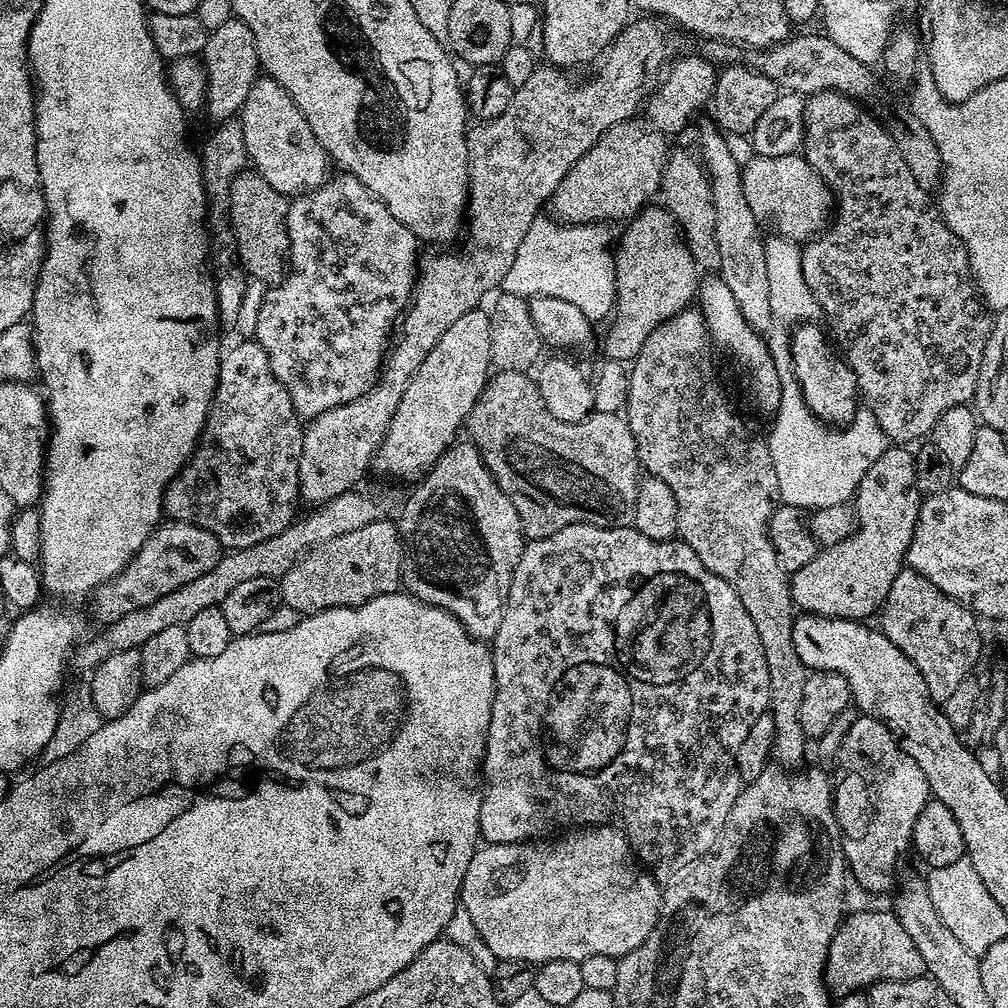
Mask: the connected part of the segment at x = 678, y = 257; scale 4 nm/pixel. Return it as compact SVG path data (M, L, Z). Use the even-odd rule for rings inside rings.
M655 204L647 205L635 214L625 225L626 230L618 240L615 252L616 302L614 320L604 340L604 354L607 361L622 364L630 362L637 356L646 338L662 322L669 320L674 314L687 307L697 295L700 274L693 262L688 245L681 238L679 225L667 212L667 209Z

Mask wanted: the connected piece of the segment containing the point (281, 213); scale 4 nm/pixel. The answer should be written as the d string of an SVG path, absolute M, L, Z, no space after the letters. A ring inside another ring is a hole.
M255 170L239 172L230 186L228 223L232 226L241 265L253 280L272 282L285 271L289 203L289 197L274 190L274 186Z

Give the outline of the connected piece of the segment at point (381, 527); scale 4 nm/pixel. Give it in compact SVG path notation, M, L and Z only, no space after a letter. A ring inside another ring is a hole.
M385 518L370 522L370 526L358 526L358 530L350 530L346 534L338 534L336 538L330 538L329 541L324 541L317 545L316 548L311 548L304 556L300 557L298 563L292 567L286 575L279 577L280 599L286 607L293 607L294 610L301 614L311 614L313 612L325 612L331 608L353 608L359 604L370 602L379 596L385 596L391 592L401 591L404 575L402 574L402 562L404 561L404 541L400 538L399 527L395 523L391 524L391 519Z

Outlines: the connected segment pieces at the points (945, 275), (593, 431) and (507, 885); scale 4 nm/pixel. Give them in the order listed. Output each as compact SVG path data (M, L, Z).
M815 92L807 97L804 106L804 143L802 155L818 170L818 174L830 182L834 197L834 219L823 232L809 239L800 252L800 269L804 275L806 286L814 294L817 309L828 319L827 331L852 373L856 375L856 387L859 395L866 403L867 411L874 414L878 426L889 438L900 446L911 445L911 440L919 441L931 433L932 428L942 418L942 414L951 408L967 405L975 397L978 386L978 374L982 370L982 354L986 350L988 335L992 329L993 317L986 307L975 280L972 279L972 267L966 246L946 226L939 207L934 203L929 193L918 182L914 182L914 174L910 174L910 166L902 162L902 154L898 154L898 146L892 140L887 127L880 124L867 112L863 103L857 102L841 92Z
M496 370L489 375L478 402L468 411L466 432L472 435L471 443L480 451L480 457L506 498L514 502L528 540L549 536L571 524L624 526L636 515L642 465L636 454L634 434L619 412L593 411L585 420L562 422L546 408L535 379L527 371Z
M580 826L555 838L477 847L470 866L466 866L459 903L470 914L470 922L478 926L478 934L482 934L497 961L518 960L539 966L551 960L579 962L590 954L619 958L638 950L658 922L661 895L661 885L638 867L627 838L617 828Z

